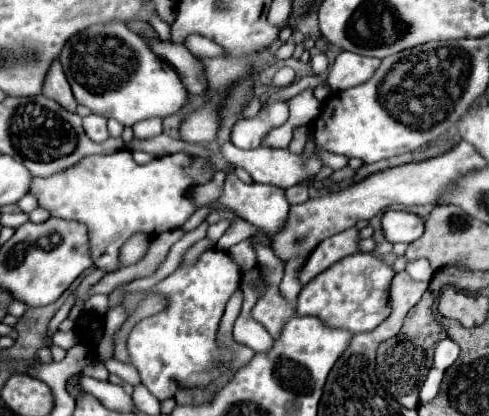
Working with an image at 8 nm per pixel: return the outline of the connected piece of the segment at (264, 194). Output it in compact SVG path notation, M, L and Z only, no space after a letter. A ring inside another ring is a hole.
M234 172L226 174L224 186L222 186L222 194L212 204L226 206L228 210L238 214L240 218L252 222L254 226L258 226L260 230L266 230L266 232L278 232L284 226L286 216L288 216L288 208L290 208L282 188L266 186L266 184L256 184L256 182L254 184L244 184Z

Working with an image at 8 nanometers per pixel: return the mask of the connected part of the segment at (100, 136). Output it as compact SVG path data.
M90 114L84 118L84 132L88 134L90 140L94 142L104 142L108 138L108 130L106 130L106 118L98 116L98 114Z

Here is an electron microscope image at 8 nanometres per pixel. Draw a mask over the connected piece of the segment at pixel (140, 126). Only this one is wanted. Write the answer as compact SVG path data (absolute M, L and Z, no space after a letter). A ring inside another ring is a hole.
M150 118L150 120L134 124L134 136L136 138L144 140L144 138L158 136L158 134L162 134L162 120L160 118Z

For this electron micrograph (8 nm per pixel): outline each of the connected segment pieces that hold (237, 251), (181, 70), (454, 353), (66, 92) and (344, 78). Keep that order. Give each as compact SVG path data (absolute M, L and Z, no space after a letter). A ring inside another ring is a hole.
M244 240L244 242L236 244L234 248L230 248L228 252L236 260L236 264L242 268L242 272L246 272L246 270L250 270L250 268L256 266L256 256L254 256L254 250L252 250L250 242Z
M142 34L142 38L146 40L146 44L152 48L152 52L164 60L170 62L170 66L178 72L182 84L186 86L188 92L192 94L204 94L206 92L206 80L204 80L204 72L202 66L198 62L198 58L194 58L186 46L182 44L172 44L172 42L164 42L164 40L150 40Z
M450 338L440 340L436 346L436 352L434 352L434 368L438 368L438 370L450 368L456 362L458 354L460 354L460 346L454 340L450 340Z
M56 60L46 76L46 84L44 84L44 90L42 94L54 102L58 102L62 108L66 108L68 112L76 112L76 106L78 102L74 100L72 96L72 90L70 90L70 84L62 72L62 66L60 62Z
M344 51L336 58L336 62L328 72L328 84L334 92L358 86L360 82L366 82L380 64L379 58Z

